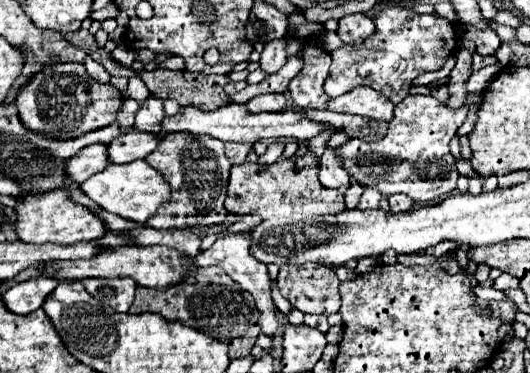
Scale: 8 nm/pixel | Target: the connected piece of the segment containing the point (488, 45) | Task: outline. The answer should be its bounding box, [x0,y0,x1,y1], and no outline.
[461,24,501,56]

